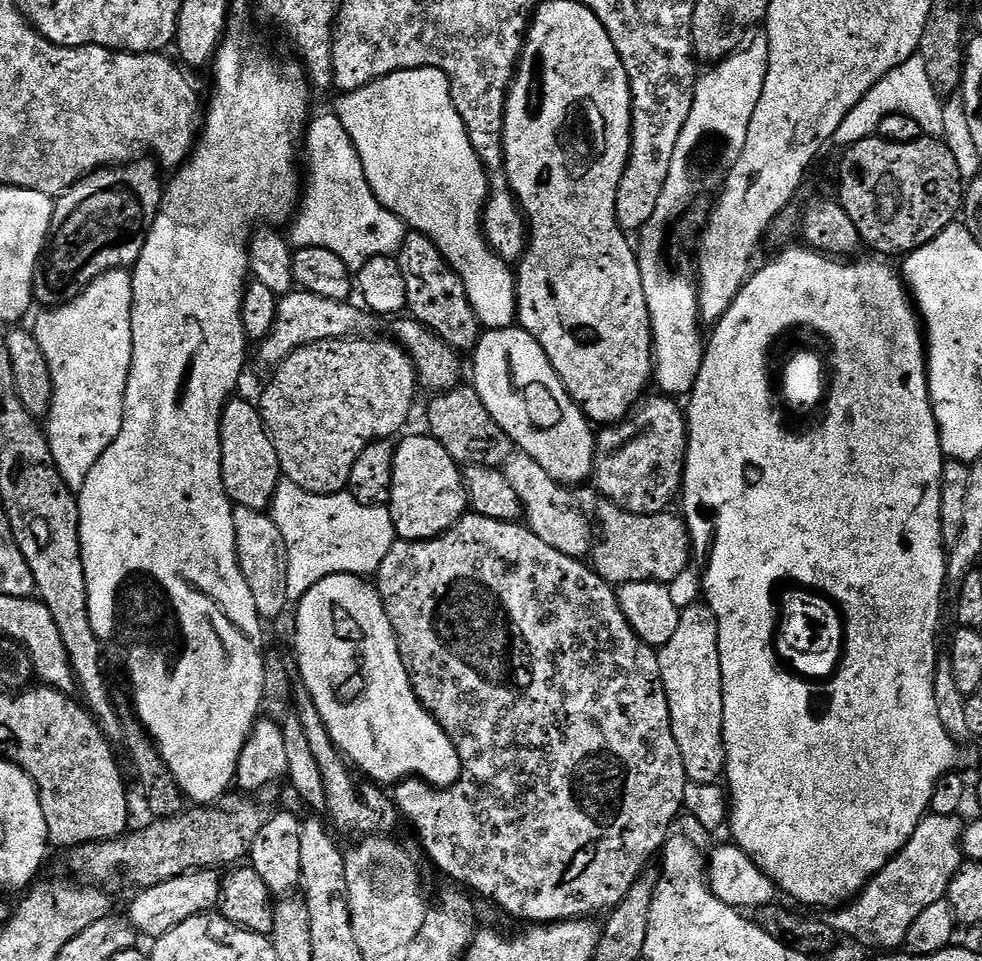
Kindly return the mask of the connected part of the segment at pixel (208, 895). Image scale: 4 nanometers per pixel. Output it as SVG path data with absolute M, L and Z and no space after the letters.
M197 870L187 872L170 882L162 882L153 888L146 888L135 893L132 905L126 911L127 919L136 925L137 933L144 932L149 938L165 936L174 926L186 922L195 916L211 913L219 905L222 876L216 870Z

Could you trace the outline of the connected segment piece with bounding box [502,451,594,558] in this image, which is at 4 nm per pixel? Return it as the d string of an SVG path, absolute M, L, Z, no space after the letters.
M517 451L510 457L508 463L502 469L505 478L510 482L514 494L520 499L523 519L526 526L535 536L542 538L546 546L554 546L567 556L584 558L591 553L594 543L594 528L589 517L580 511L565 485L559 484L534 458L530 458L525 452Z

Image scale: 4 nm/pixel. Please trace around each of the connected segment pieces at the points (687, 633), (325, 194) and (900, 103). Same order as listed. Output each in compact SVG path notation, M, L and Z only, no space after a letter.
M699 603L681 611L674 638L659 649L658 655L670 706L674 742L678 742L688 779L694 783L715 784L726 772L722 666L718 654L716 615L707 603Z
M328 110L325 116L315 120L316 117L306 130L308 180L306 176L302 203L291 225L291 247L325 248L338 254L338 258L353 270L366 266L370 258L396 256L406 235L404 221L382 206L374 190L370 190L358 150L354 150L354 142L350 142L350 136L335 111Z
M917 54L911 56L902 66L898 66L890 74L883 76L872 89L862 97L858 106L842 118L842 126L838 126L834 140L840 143L840 146L857 144L860 140L865 139L879 129L882 118L886 114L901 112L914 122L918 122L921 133L933 138L943 137L943 108L942 97L935 92L930 84L929 75L927 74L927 62Z

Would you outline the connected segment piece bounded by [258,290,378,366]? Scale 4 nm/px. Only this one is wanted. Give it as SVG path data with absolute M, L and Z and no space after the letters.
M293 290L288 295L279 297L279 301L274 330L270 330L265 340L258 344L260 360L269 366L280 364L294 350L307 344L317 344L323 340L371 337L378 324L377 317L355 303L352 305L352 302L318 298L318 294L303 290Z

